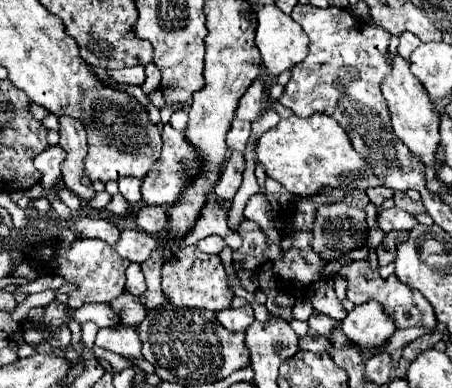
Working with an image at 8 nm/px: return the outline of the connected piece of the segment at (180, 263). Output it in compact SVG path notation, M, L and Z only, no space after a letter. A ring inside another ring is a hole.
M196 246L178 250L170 260L166 260L166 264L162 268L161 287L176 306L200 308L210 310L210 312L230 308L230 302L234 298L232 290L226 284L226 272L224 272L220 256L204 254Z

